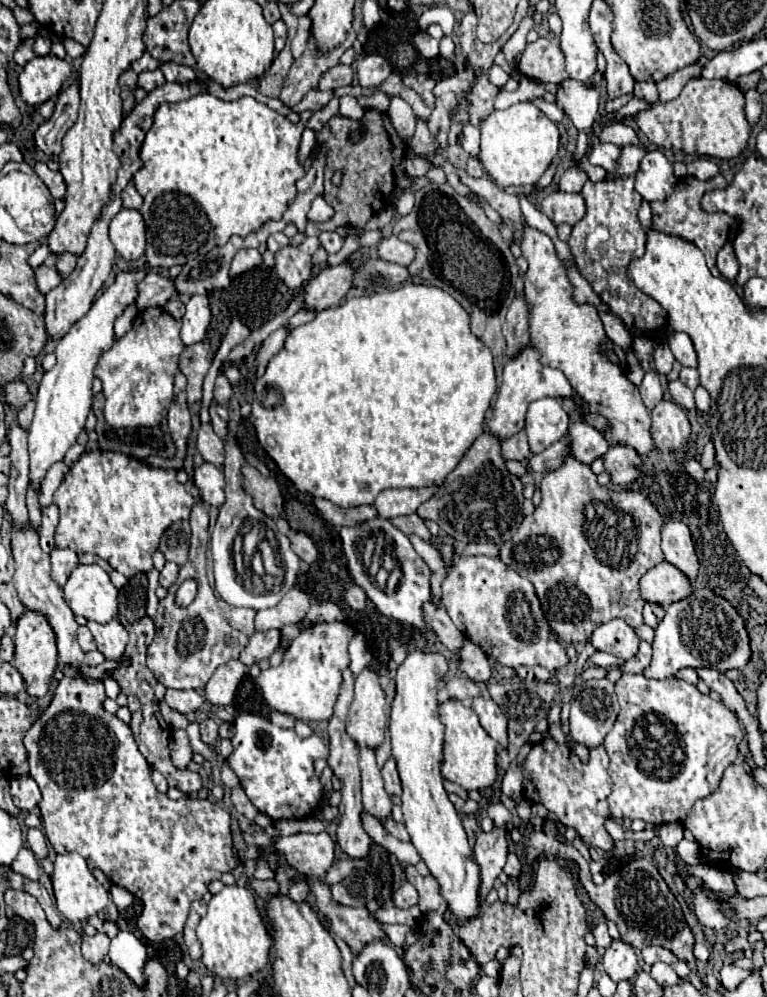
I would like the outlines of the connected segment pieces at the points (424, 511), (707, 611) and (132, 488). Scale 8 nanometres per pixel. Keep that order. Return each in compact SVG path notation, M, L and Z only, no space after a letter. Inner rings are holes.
M484 433L464 453L458 467L448 473L440 489L418 507L418 515L436 521L442 531L460 543L494 543L500 547L514 537L524 519L522 491L522 481L506 469L506 461L500 455L500 441Z
M694 589L686 599L676 601L666 609L666 615L656 627L652 649L652 661L642 671L642 675L650 679L674 677L682 667L710 667L718 671L742 669L750 661L748 633L742 617L726 599L714 595L710 589Z
M90 451L86 455L82 455L68 471L68 475L64 477L62 485L56 489L54 493L54 503L60 507L60 523L56 527L56 547L64 549L72 549L76 553L96 553L98 557L102 557L104 561L108 561L108 565L116 571L120 571L122 575L126 577L132 577L136 573L146 573L150 571L154 565L152 565L152 553L158 549L158 541L162 537L162 533L174 523L174 521L180 521L180 519L188 519L190 517L190 511L192 507L196 505L196 495L192 495L190 491L186 491L184 485L180 485L176 481L176 471L170 471L170 469L154 469L150 465L146 465L144 461L140 459L130 459L128 455L122 455L122 453L116 453L116 451Z

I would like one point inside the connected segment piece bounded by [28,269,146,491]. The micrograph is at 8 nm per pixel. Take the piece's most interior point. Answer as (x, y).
(64, 398)

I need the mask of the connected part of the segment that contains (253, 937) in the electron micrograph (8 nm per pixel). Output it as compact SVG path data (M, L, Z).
M224 887L208 901L208 913L200 919L198 939L202 943L202 963L220 979L244 979L262 971L270 961L272 939L262 923L256 899L246 887Z

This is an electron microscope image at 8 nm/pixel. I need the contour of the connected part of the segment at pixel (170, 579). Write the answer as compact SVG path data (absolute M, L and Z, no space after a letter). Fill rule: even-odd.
M166 563L164 565L164 569L160 571L160 585L164 587L164 589L168 589L170 585L174 585L174 581L176 581L176 577L178 577L178 565L176 563Z

